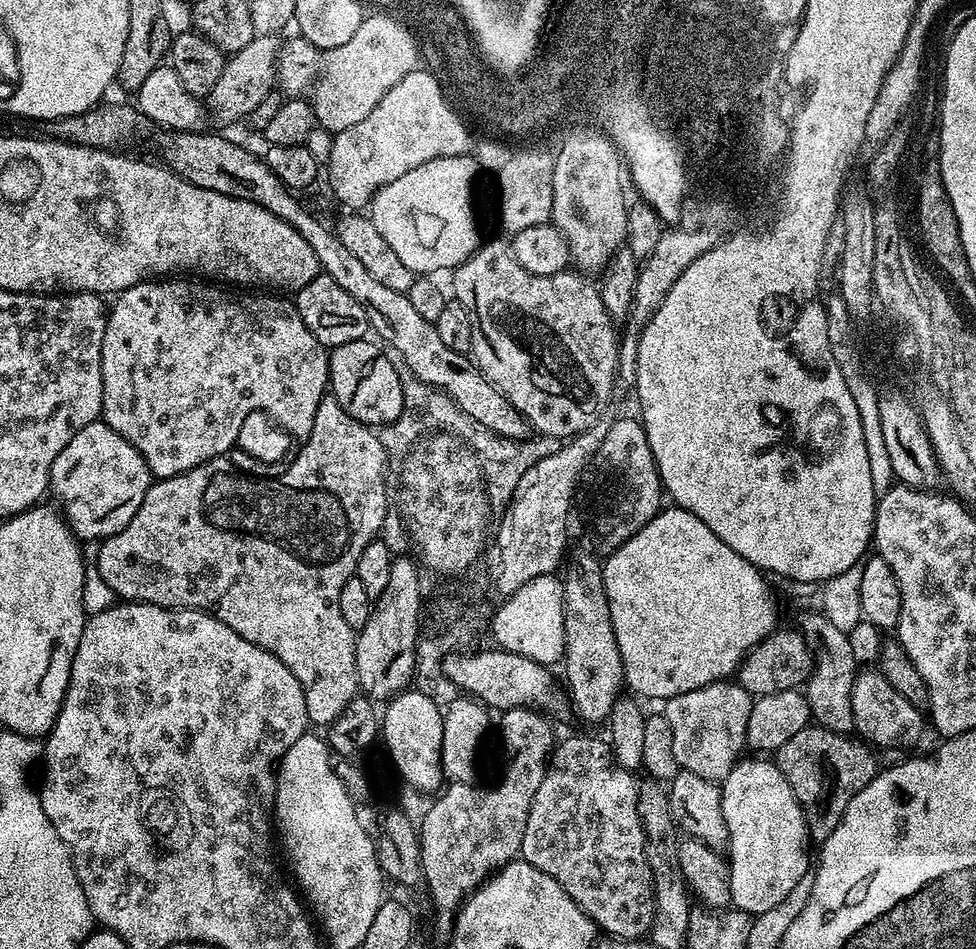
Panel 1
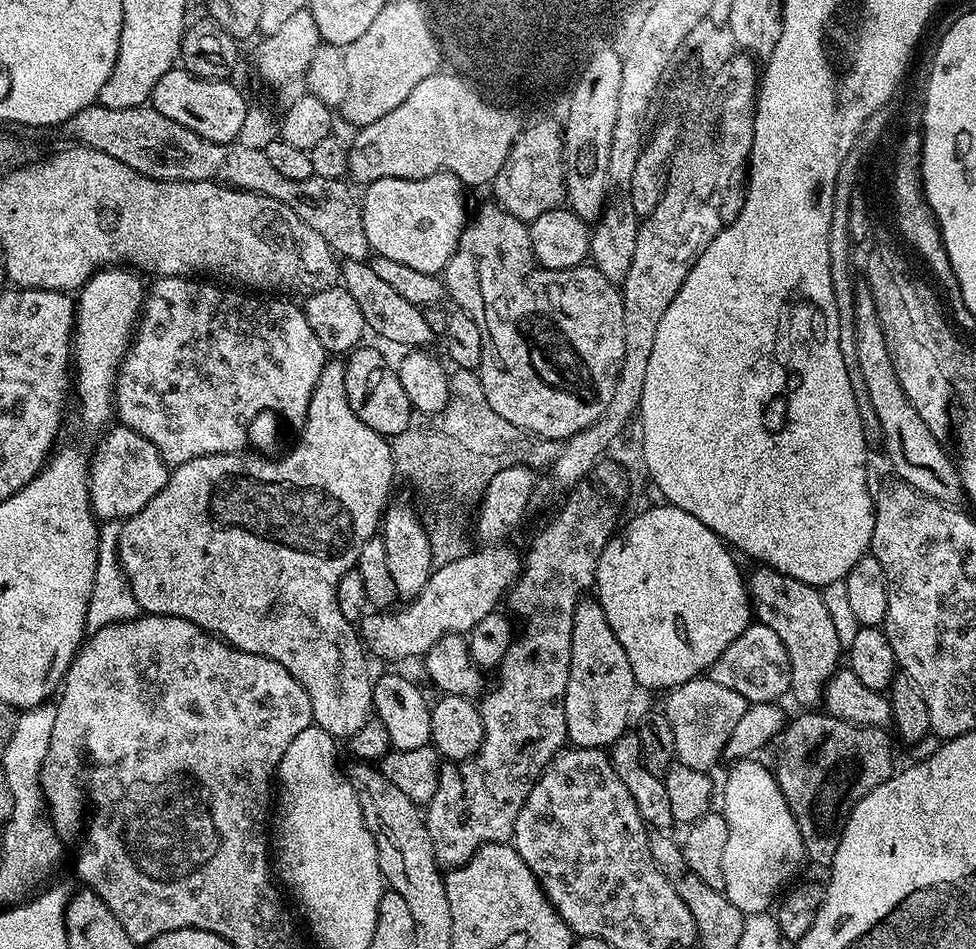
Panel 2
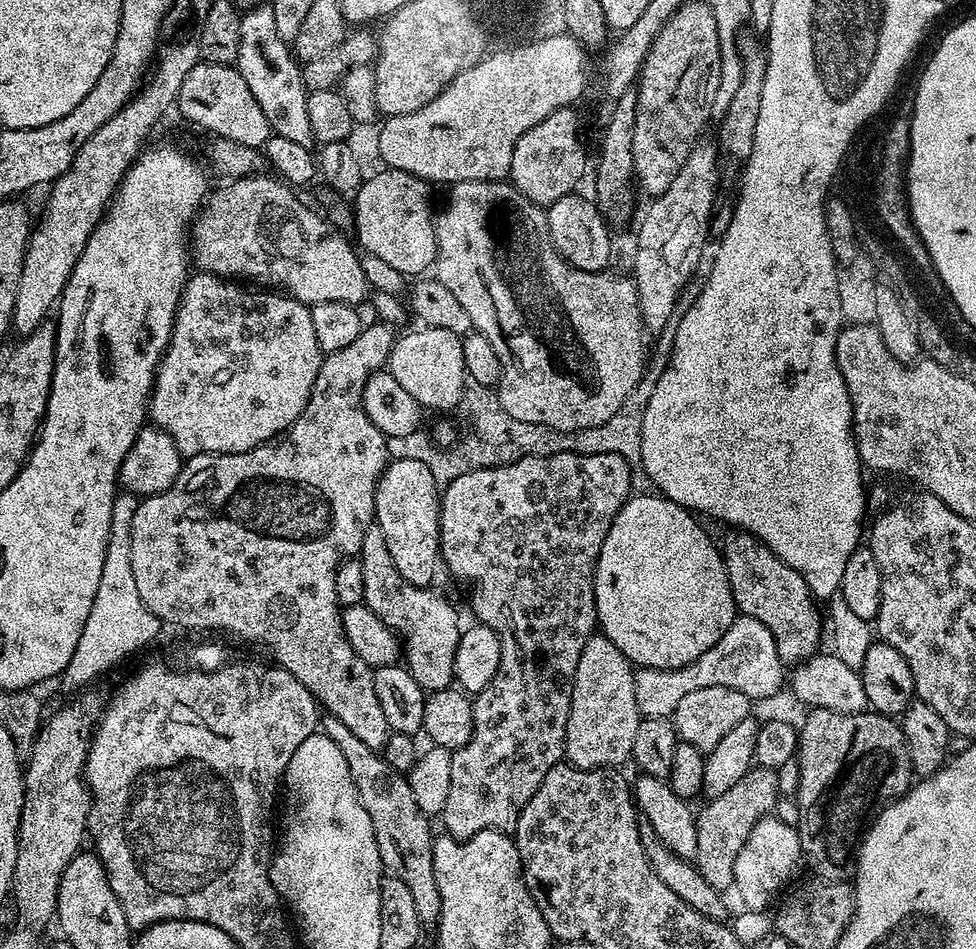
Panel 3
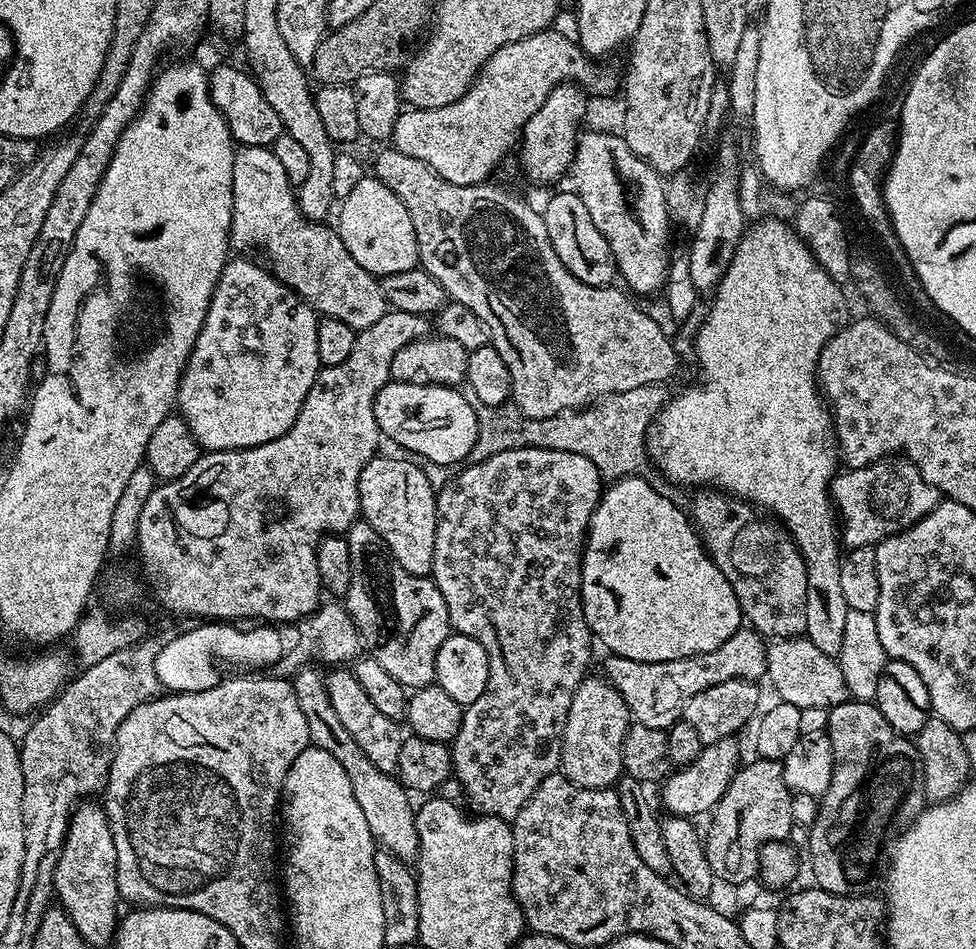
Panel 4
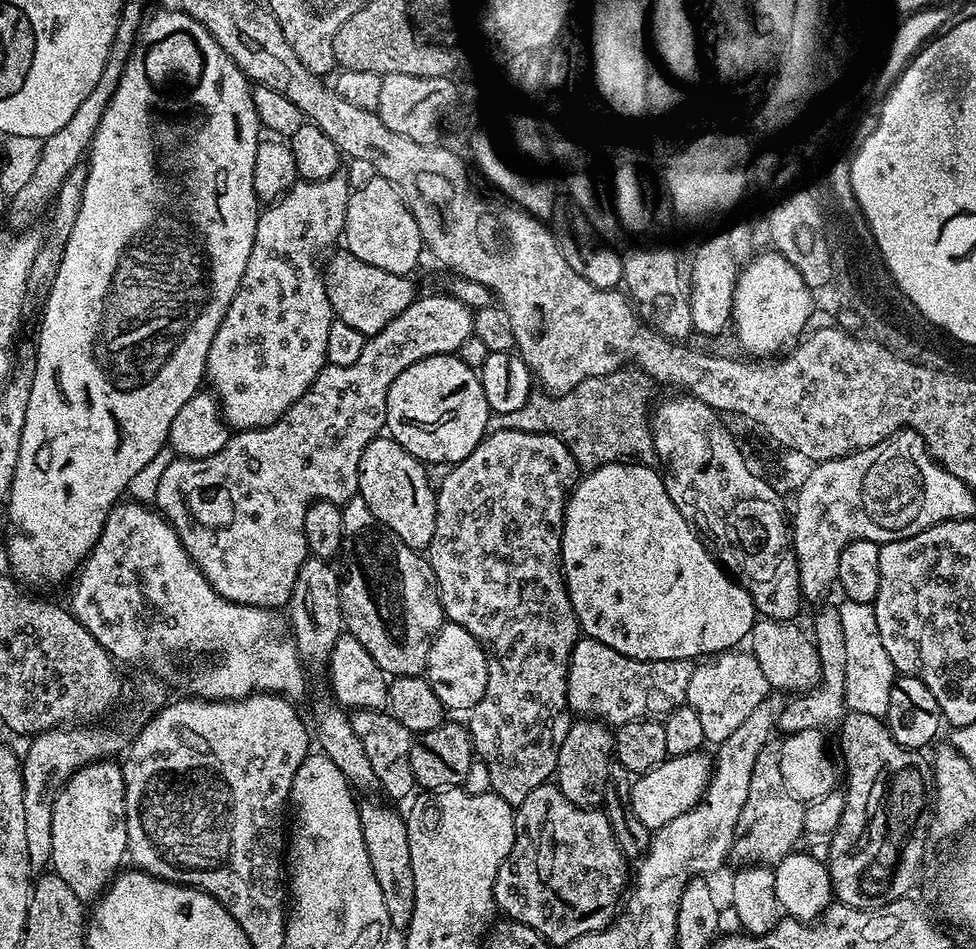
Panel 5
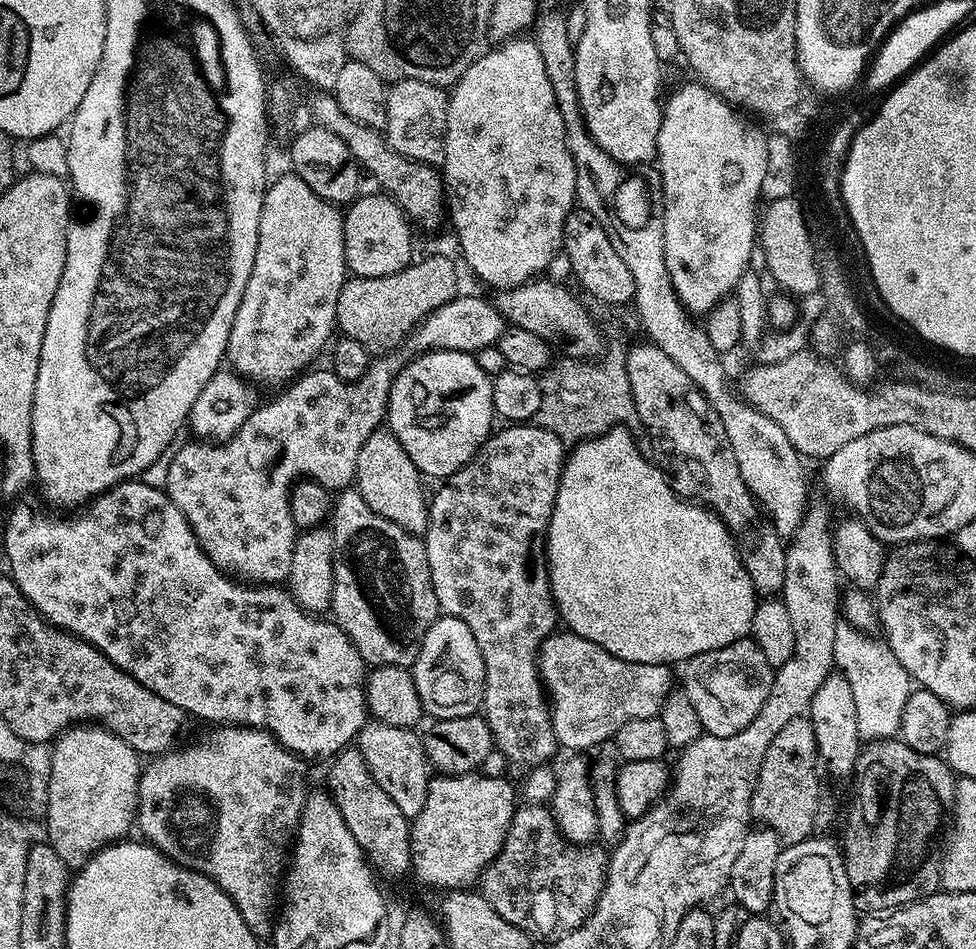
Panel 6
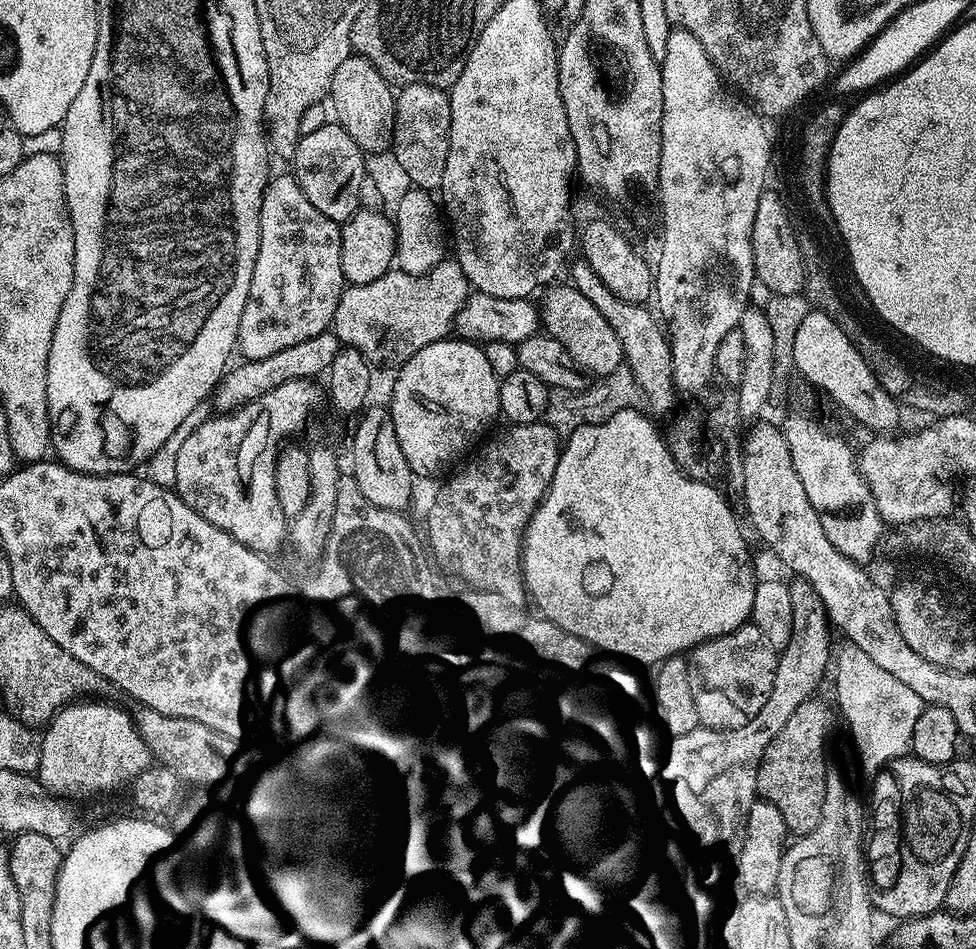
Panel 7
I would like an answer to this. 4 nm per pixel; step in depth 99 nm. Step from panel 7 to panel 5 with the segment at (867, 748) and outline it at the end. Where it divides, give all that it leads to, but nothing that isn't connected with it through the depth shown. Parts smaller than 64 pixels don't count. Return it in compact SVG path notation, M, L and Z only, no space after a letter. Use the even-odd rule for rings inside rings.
M844 600L839 605L842 618L842 634L846 641L846 694L844 702L848 712L870 714L884 718L890 708L890 692L898 673L886 646L882 646L882 634L878 634L878 618L873 605Z

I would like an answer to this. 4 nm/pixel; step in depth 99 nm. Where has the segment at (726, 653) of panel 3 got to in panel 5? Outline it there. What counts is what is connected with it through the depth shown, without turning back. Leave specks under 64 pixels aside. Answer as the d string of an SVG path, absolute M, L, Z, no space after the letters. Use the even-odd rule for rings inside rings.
M582 638L574 646L568 663L568 706L577 717L595 718L609 726L635 720L660 720L688 699L688 683L694 667L690 660L639 660L618 654L602 642Z

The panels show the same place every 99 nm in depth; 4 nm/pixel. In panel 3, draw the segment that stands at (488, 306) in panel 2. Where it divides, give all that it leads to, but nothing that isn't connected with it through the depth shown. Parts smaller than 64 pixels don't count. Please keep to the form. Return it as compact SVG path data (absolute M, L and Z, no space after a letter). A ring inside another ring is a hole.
M479 180L478 182L462 182L451 185L448 201L444 209L435 213L436 222L436 263L434 265L434 278L466 306L466 314L470 314L473 329L490 338L490 346L494 346L494 354L498 354L500 363L500 382L498 395L502 402L502 410L510 414L512 420L517 422L530 422L538 426L552 428L556 432L581 432L594 426L602 426L602 422L609 422L618 408L630 393L638 386L639 380L644 376L646 369L646 350L644 354L644 336L646 329L640 320L640 307L635 283L624 276L615 276L612 270L591 272L578 270L574 265L568 264L560 257L548 233L548 213L543 207L530 198L526 198L514 187L511 182L498 180Z

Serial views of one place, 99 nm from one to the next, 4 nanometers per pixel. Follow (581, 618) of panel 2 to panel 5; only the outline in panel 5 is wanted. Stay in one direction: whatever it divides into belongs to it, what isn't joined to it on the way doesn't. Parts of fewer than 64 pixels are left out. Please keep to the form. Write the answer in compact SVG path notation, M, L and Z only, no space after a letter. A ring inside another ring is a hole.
M580 718L572 723L566 738L562 738L562 750L558 750L558 766L554 783L566 794L570 802L579 808L595 808L603 801L604 784L614 760L614 732L609 725L595 718Z

